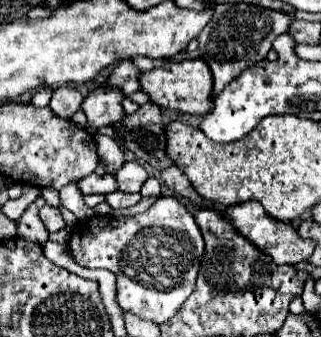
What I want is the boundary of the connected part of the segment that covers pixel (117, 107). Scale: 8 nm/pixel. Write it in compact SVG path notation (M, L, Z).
M96 88L84 98L82 110L88 118L85 127L88 132L96 132L104 126L114 126L126 116L122 108L122 92L114 88Z

